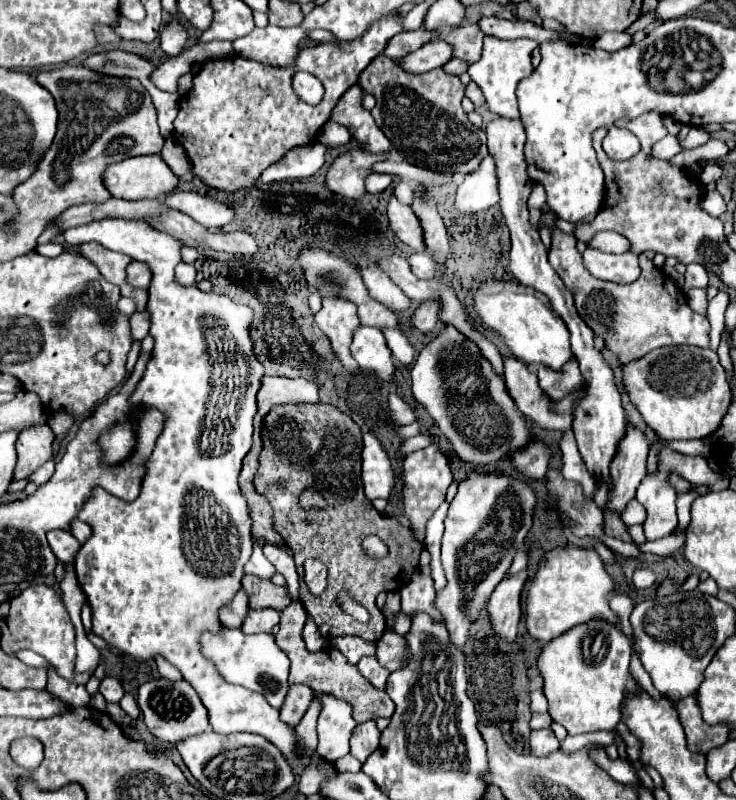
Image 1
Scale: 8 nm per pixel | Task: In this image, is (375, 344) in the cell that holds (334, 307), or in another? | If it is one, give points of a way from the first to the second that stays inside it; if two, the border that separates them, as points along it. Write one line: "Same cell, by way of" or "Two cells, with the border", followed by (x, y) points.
Two cells, with the border (358, 370), (358, 363), (351, 355), (351, 345), (353, 340), (352, 334), (355, 333), (357, 325), (361, 323)

